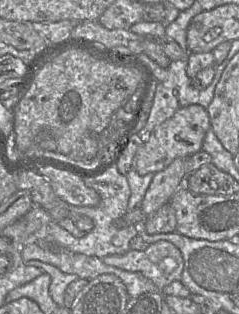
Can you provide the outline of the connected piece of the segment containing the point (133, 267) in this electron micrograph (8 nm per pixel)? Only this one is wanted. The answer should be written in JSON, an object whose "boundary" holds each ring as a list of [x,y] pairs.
{"boundary":[[[164,240],[150,244],[145,251],[129,250],[123,255],[111,255],[102,260],[107,265],[142,274],[149,278],[160,292],[172,282],[181,281],[184,269],[181,251],[171,242]]]}

